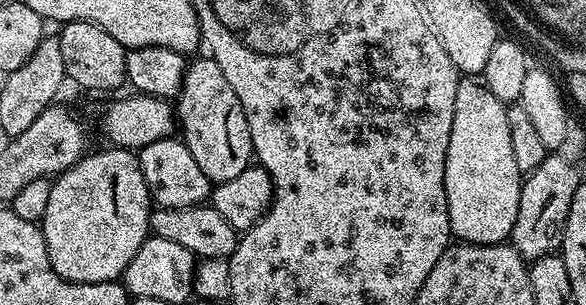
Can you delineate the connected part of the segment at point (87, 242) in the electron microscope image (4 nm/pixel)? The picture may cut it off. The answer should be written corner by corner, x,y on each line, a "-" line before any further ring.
106,147
103,153
87,152
70,169
53,178
52,196
48,198
48,211
41,221
42,234
48,247
48,259
64,279
72,283
104,283
116,281
128,267
132,255
151,236
150,215
152,202
144,183
137,156
129,149

